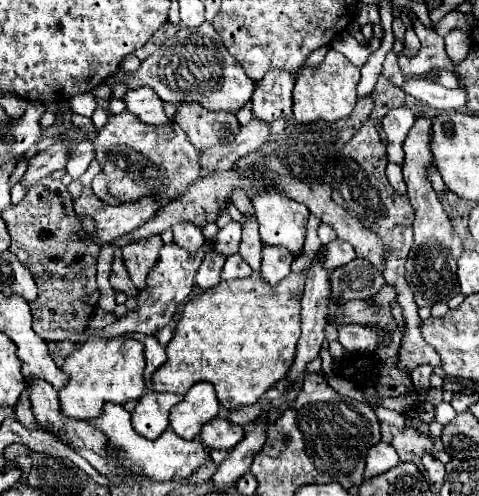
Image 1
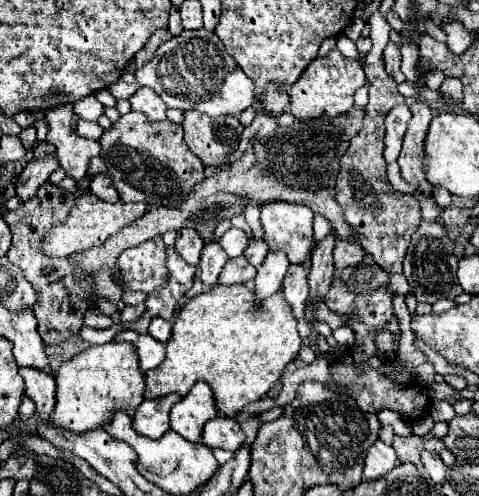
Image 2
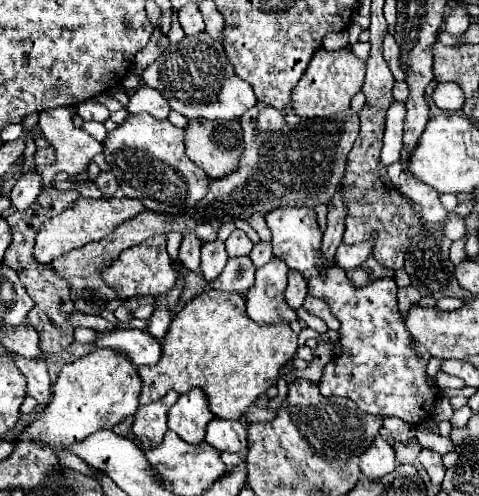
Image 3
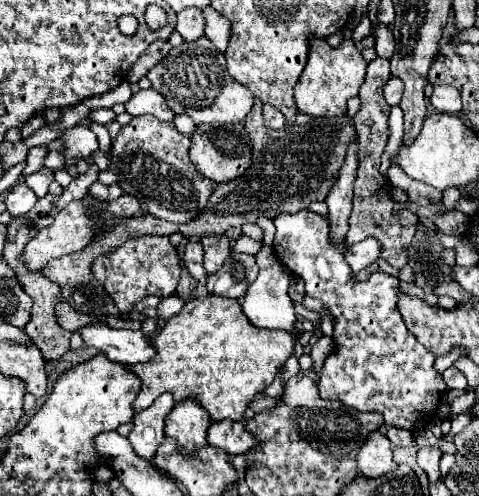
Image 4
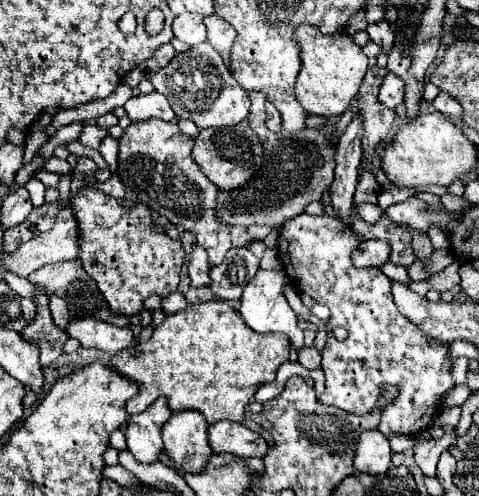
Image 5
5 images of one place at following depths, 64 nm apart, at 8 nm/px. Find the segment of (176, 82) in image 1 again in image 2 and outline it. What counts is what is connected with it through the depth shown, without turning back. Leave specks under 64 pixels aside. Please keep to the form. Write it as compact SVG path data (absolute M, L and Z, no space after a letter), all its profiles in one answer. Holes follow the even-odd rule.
M204 28L182 32L178 38L164 42L156 56L136 70L136 82L156 90L168 108L178 108L182 112L196 110L206 116L234 116L256 102L252 80L236 68L236 62L224 52L224 44L220 44L218 36Z

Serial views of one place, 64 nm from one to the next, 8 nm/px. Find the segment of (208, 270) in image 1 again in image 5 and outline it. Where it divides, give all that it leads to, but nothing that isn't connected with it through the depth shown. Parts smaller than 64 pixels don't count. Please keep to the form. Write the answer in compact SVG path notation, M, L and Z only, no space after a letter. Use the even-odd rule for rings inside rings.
M178 118L170 122L146 120L144 124L130 124L120 138L116 176L126 186L128 200L144 200L152 214L158 214L182 230L190 230L196 244L208 252L210 266L216 266L232 248L230 228L216 216L216 196L220 190L194 162L192 148L194 138L178 128Z

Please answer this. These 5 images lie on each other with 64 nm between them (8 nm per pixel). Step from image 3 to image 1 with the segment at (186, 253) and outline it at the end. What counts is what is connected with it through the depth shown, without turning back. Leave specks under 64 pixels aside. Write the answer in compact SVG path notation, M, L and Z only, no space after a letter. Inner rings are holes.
M176 224L172 232L174 232L174 244L188 250L190 254L196 254L204 244L204 236L194 224Z

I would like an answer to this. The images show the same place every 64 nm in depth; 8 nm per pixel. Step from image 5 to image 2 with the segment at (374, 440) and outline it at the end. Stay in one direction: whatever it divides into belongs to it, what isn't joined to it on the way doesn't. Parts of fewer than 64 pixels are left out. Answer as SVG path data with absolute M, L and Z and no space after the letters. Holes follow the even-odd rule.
M376 440L364 458L364 478L376 480L380 476L386 476L390 470L396 468L396 464L398 464L398 458L394 448L384 444L382 440Z

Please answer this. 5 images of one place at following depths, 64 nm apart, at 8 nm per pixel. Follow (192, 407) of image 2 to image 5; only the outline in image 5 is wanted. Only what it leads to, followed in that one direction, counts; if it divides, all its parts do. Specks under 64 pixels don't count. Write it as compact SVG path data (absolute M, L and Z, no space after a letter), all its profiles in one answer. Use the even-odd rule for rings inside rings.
M178 412L164 426L168 458L182 470L202 472L212 456L208 442L208 424L198 412Z

